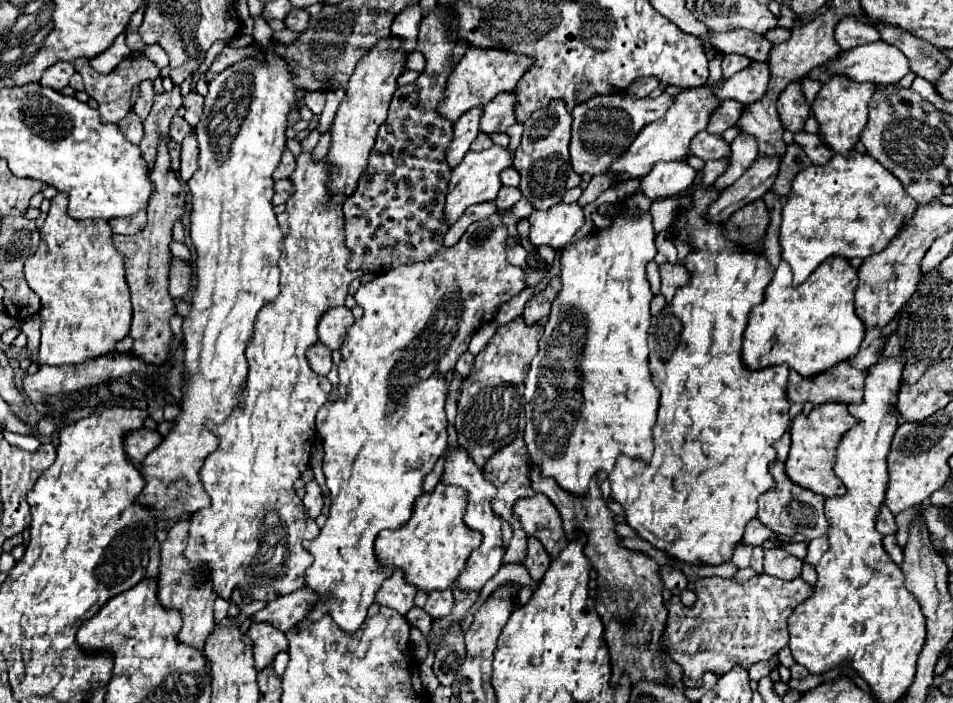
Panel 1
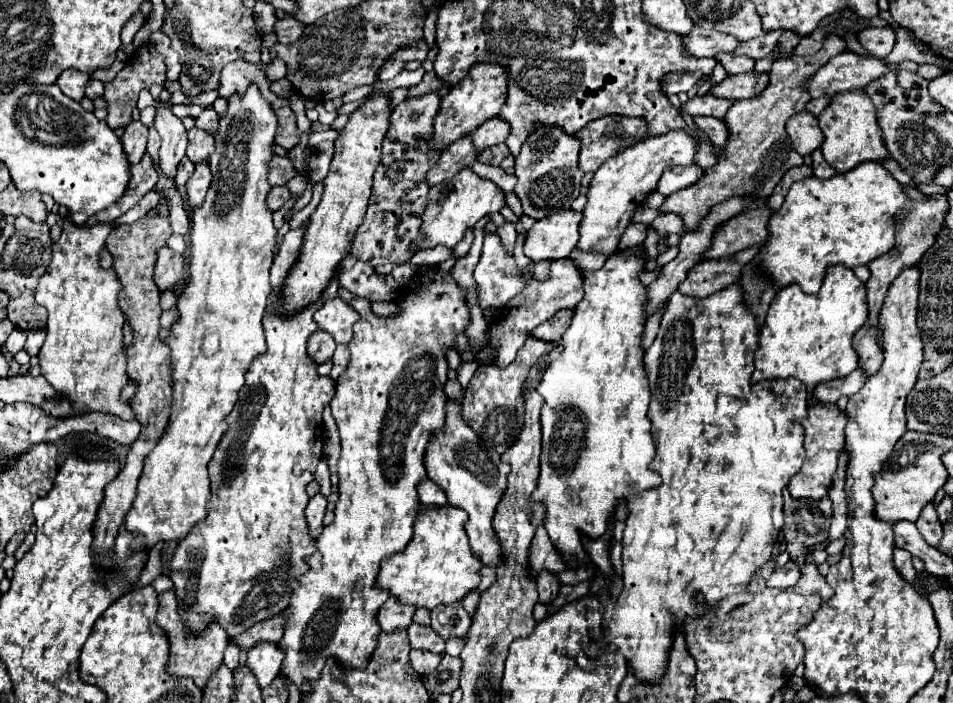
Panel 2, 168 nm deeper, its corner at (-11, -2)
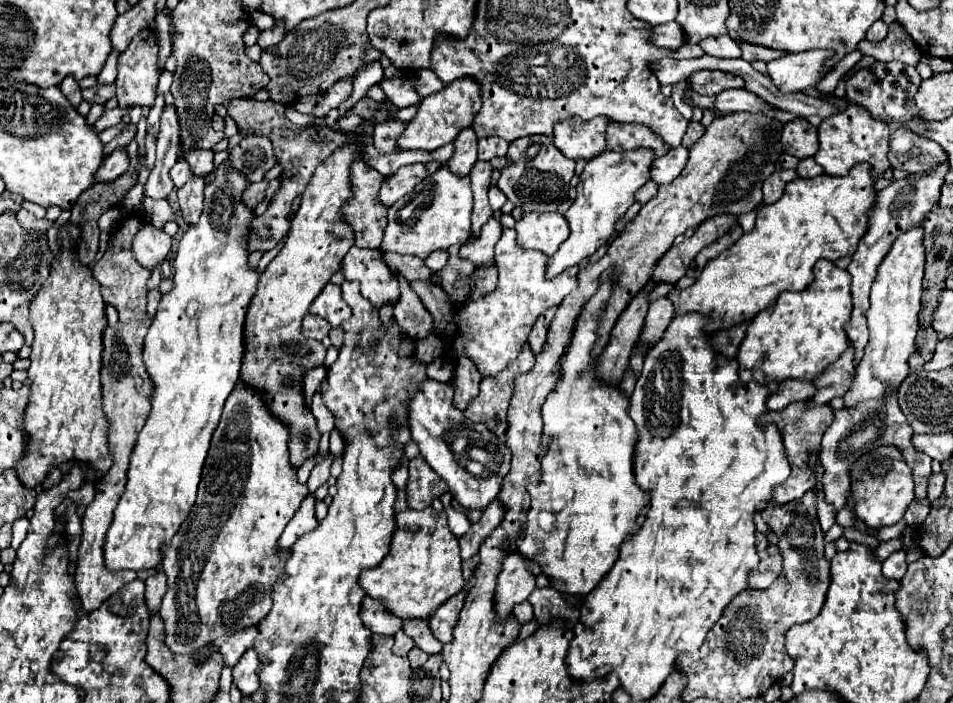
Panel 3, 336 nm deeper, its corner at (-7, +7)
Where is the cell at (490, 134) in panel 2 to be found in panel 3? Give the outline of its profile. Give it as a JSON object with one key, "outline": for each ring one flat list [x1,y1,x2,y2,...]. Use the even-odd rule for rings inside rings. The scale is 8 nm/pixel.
{"outline":[[466,127,460,131,458,139,454,141,454,157,446,163,456,175,468,175,468,171,474,167,478,159,478,135,472,127]]}

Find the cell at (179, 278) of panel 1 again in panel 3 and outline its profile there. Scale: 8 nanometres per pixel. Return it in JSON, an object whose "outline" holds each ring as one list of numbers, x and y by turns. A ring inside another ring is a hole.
{"outline":[[146,223,146,227,142,227,142,231,138,231,138,235,134,237,132,251,134,251,136,261,142,267,152,271,166,259,166,255,170,253,170,245,172,245,170,235,166,235,162,229,156,229,154,225]]}

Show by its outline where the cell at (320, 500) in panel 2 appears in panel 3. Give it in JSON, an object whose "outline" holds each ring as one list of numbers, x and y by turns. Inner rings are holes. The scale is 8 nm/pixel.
{"outline":[[308,495,300,509,296,511,296,515,290,519,290,523,286,525,282,537,280,537,280,547,292,547,296,543,298,537,302,537,304,533,312,531,316,525,318,525,318,519,314,515,314,503,316,503,316,497,314,495]]}

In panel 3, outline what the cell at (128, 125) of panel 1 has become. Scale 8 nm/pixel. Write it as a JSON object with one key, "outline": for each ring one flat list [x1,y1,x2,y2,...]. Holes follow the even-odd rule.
{"outline":[[120,147,120,149,112,151,112,153,104,159,102,171,98,171,98,179,96,179,96,181,116,179,116,177,122,175,128,167,130,167,130,155,128,155,126,147]]}

